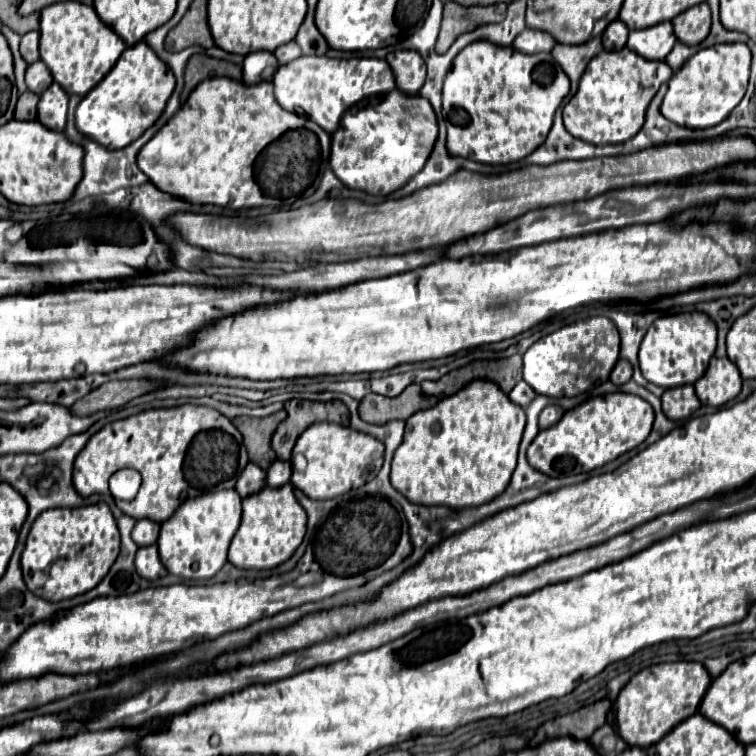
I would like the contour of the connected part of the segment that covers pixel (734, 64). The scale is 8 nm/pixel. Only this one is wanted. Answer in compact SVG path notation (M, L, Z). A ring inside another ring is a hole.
M740 42L714 44L696 52L668 82L668 92L662 102L664 118L688 128L710 128L726 120L746 92L750 58L750 48Z

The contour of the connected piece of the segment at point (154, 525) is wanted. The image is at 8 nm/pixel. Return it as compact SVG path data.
M140 520L140 522L136 522L136 526L132 530L132 540L138 546L150 546L150 544L156 544L158 534L160 534L160 524L158 522Z

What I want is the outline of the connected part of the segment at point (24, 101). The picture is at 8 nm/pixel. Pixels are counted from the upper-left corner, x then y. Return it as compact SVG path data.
M34 92L20 94L14 118L16 120L36 120L36 116L38 116L38 100L40 100L40 96L34 94Z

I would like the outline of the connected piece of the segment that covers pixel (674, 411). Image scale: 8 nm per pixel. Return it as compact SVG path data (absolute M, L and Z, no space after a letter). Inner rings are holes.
M694 386L668 388L662 394L662 410L670 420L684 420L700 408L700 400L694 392Z

